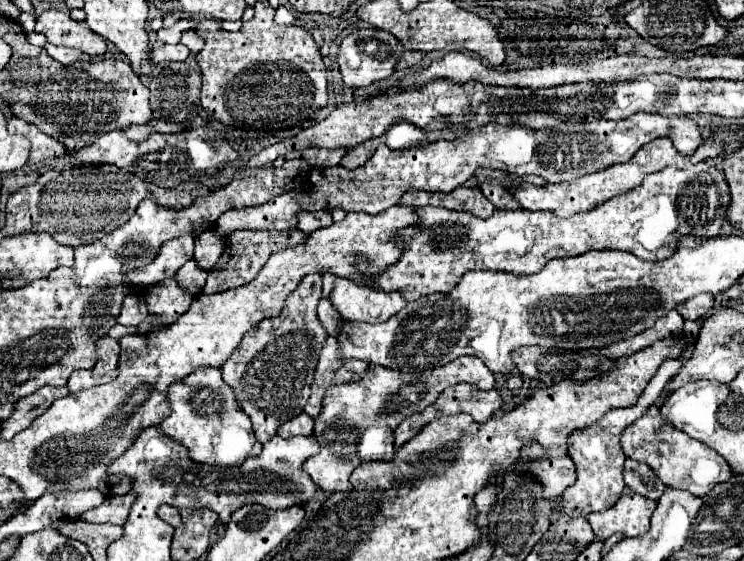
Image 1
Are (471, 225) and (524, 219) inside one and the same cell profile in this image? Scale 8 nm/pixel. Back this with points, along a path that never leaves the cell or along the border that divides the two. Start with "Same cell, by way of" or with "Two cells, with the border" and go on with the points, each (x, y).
Same cell, by way of (503, 222)

